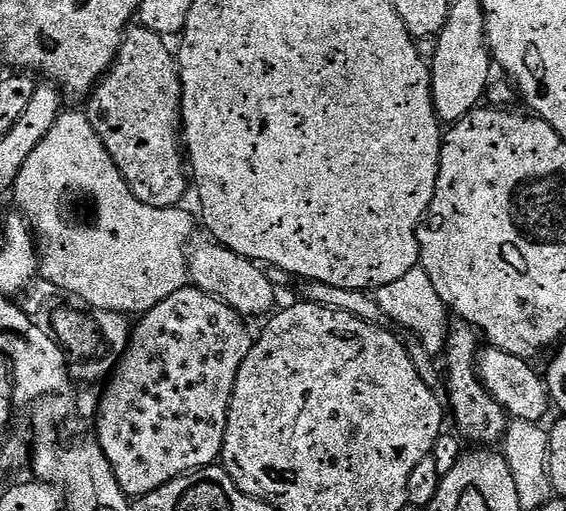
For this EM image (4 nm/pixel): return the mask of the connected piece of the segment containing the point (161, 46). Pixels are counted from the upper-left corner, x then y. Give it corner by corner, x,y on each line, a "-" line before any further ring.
138,25
127,28
119,52
111,62
111,68
95,85
89,96
91,104
85,107
89,125
97,129
97,137
109,149
109,157
121,169
121,177
129,185
137,201
154,207
177,207
189,191
189,167
181,146
181,112
183,109
183,86
179,80
176,56
167,48
168,40
162,35

